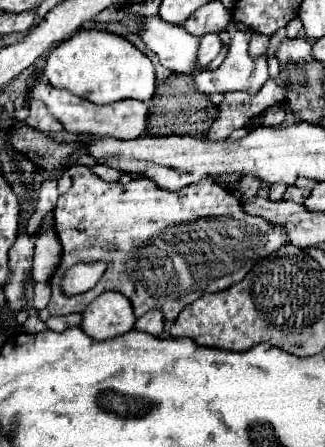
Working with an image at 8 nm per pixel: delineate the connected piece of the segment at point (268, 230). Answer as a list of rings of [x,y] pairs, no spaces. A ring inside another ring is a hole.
[[[71,166],[69,174],[73,186],[59,196],[53,210],[63,256],[49,280],[53,290],[51,316],[81,312],[93,298],[113,290],[129,298],[137,318],[151,308],[159,308],[173,322],[185,306],[207,292],[219,292],[241,282],[253,260],[261,260],[287,244],[287,236],[279,228],[247,216],[239,200],[213,178],[179,192],[163,192],[151,180],[131,180],[127,186],[105,182],[91,174],[89,166]],[[87,260],[105,260],[107,272],[93,290],[67,298],[59,290],[63,272]]]

